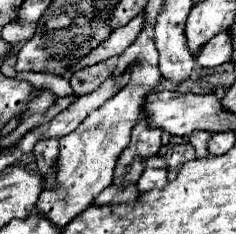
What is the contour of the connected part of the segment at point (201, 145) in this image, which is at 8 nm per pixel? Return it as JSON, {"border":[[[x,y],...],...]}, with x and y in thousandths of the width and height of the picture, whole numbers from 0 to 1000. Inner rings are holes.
{"border":[[[835,556],[801,581],[801,607],[818,615],[826,650],[835,650],[835,675],[860,675],[860,667],[886,667],[886,641],[877,641],[877,607],[894,598],[894,564],[860,564],[860,556]]]}

